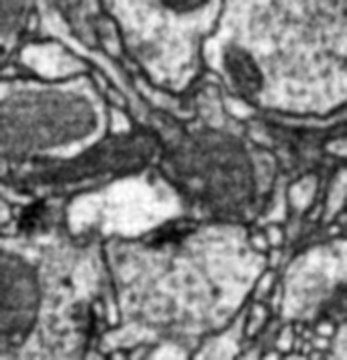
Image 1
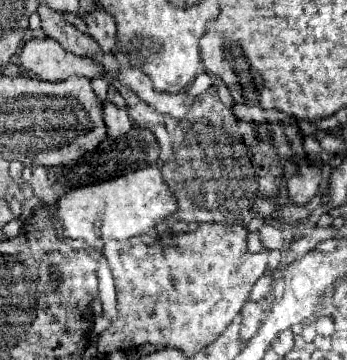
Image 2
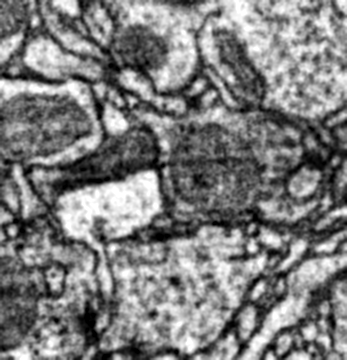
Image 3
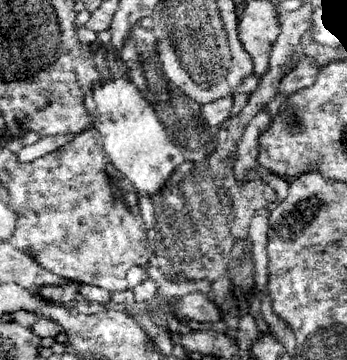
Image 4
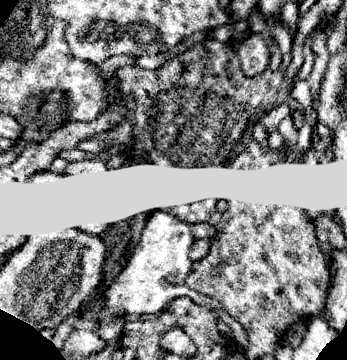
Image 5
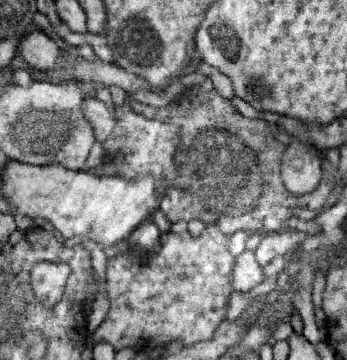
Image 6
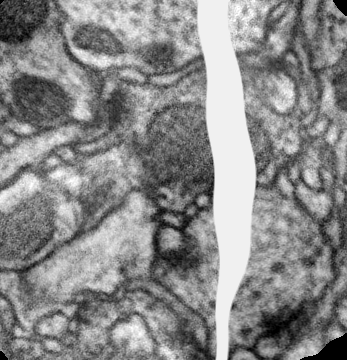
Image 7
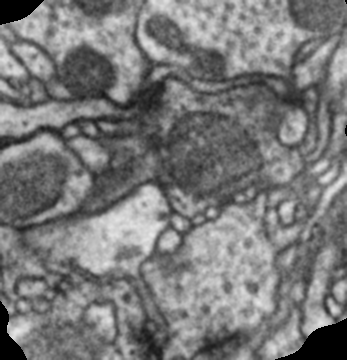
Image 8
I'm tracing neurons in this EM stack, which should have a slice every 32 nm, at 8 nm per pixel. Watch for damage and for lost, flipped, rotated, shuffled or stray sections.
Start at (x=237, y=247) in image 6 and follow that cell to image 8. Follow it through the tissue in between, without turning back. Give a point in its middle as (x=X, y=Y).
(x=260, y=203)

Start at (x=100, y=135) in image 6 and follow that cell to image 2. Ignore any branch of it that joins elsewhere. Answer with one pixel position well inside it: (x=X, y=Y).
(x=118, y=124)

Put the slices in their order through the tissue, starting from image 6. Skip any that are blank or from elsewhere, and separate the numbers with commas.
6, 7, 8, 5, 3, 2, 4, 1

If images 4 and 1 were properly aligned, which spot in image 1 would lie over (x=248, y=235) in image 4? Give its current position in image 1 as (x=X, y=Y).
(x=245, y=122)

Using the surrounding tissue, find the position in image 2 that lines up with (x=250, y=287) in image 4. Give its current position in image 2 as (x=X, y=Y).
(x=296, y=133)

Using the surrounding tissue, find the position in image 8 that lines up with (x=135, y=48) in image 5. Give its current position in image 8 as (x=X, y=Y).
(x=190, y=69)

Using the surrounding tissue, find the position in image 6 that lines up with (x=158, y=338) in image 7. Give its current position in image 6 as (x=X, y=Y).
(x=65, y=296)

